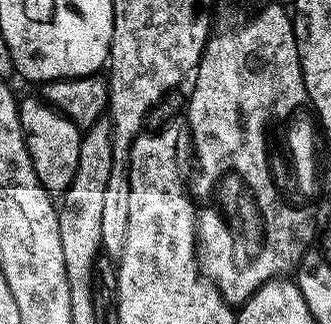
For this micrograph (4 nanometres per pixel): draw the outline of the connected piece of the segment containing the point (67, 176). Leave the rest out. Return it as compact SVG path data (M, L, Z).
M37 95L34 96L19 103L20 126L26 139L28 154L32 158L32 166L36 170L36 178L40 178L47 192L61 194L65 192L76 174L76 161L80 159L83 129L75 126L67 116L57 112L45 100Z

